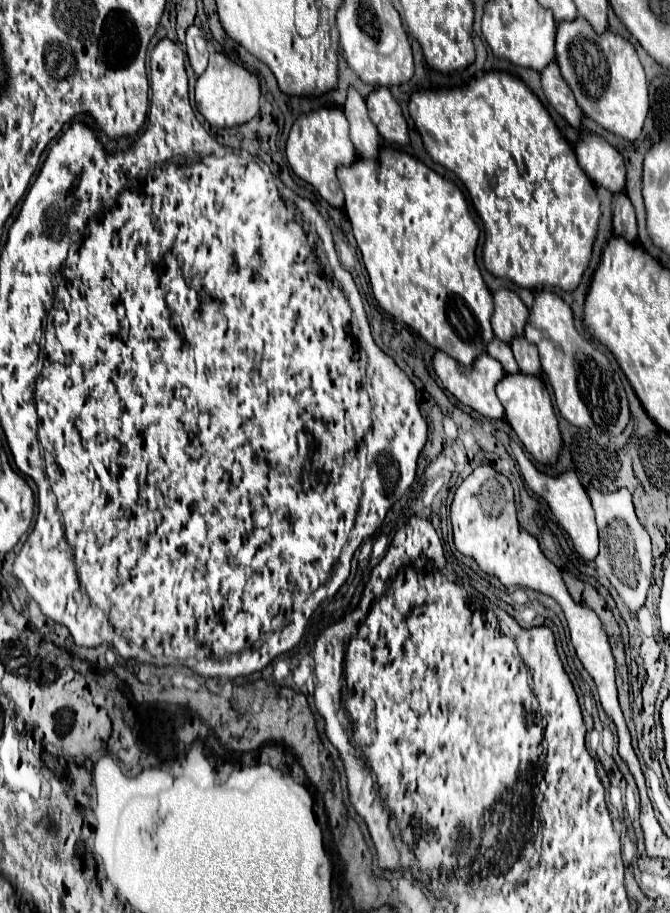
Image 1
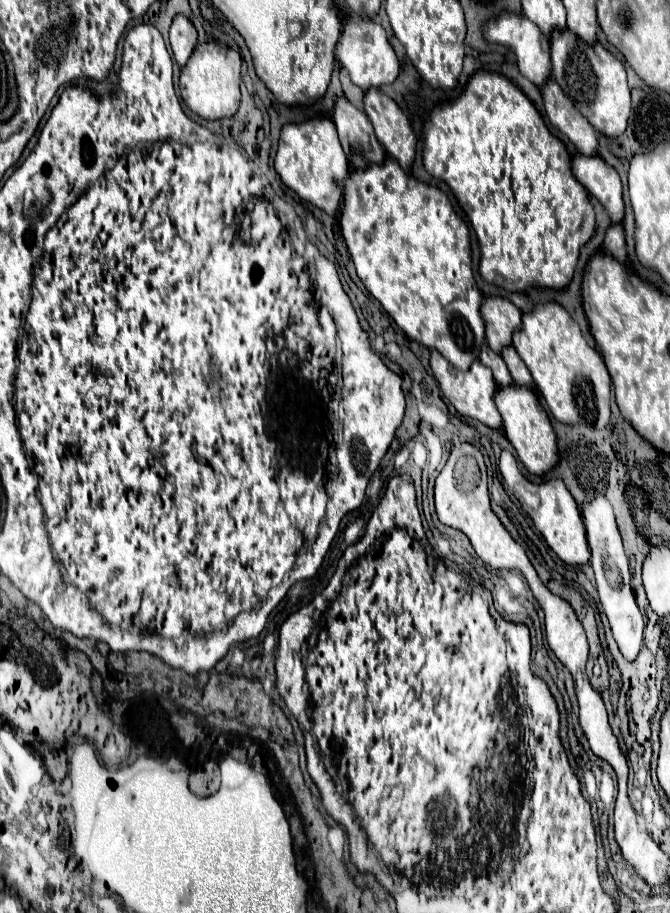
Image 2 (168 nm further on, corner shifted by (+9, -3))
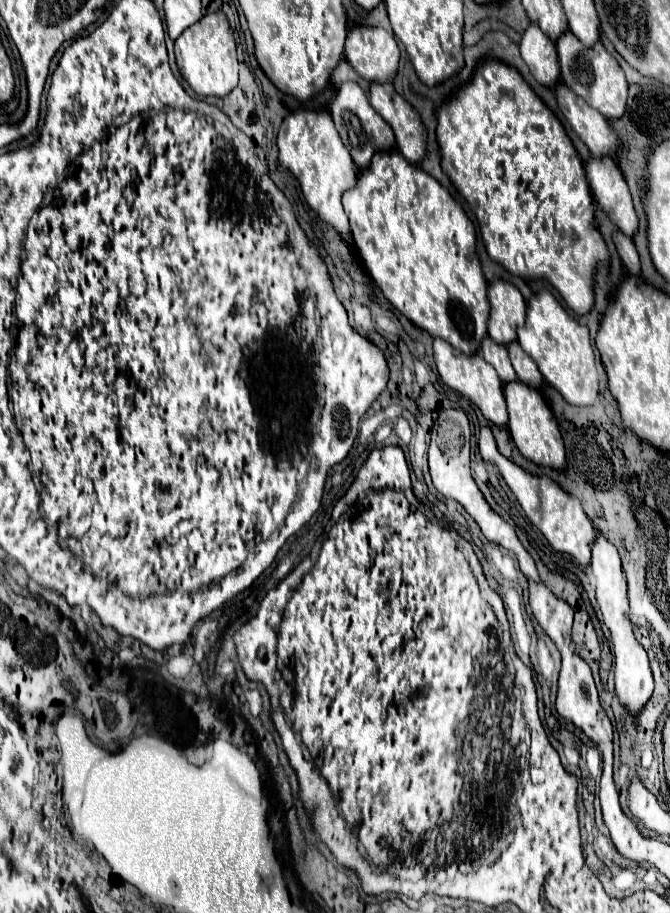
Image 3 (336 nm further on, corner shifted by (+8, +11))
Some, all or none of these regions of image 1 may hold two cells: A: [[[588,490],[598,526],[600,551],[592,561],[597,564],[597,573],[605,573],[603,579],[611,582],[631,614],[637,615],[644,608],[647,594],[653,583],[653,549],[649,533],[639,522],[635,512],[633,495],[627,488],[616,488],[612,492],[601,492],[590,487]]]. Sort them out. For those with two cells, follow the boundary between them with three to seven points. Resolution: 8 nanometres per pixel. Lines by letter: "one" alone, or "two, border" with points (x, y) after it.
A: one

